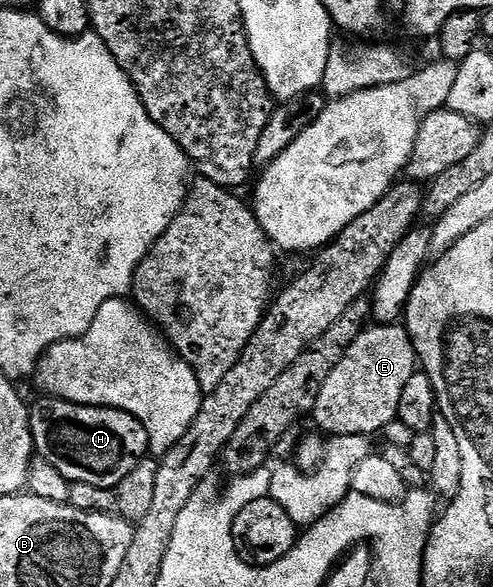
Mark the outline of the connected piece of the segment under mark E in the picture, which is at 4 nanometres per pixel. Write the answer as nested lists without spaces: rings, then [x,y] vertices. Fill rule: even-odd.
[[[370,325],[352,341],[352,349],[332,369],[324,389],[316,399],[312,420],[319,432],[327,436],[365,435],[385,432],[386,426],[395,422],[400,409],[404,387],[416,374],[414,342],[402,325]],[[327,431],[327,432],[326,432]]]

